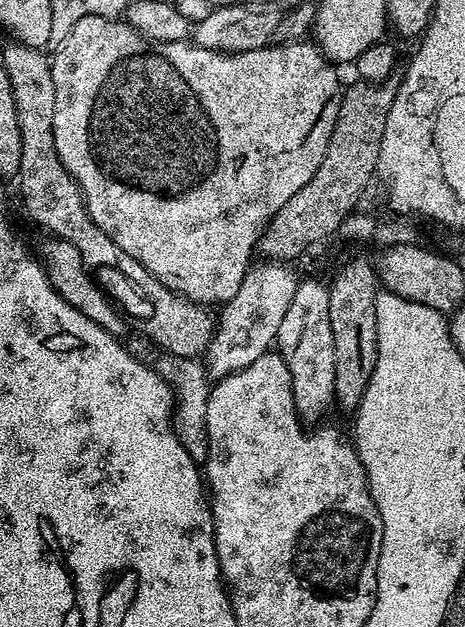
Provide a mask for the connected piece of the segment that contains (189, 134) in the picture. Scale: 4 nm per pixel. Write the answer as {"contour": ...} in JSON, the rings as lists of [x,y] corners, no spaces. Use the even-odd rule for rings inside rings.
{"contour":[[[87,16],[81,18],[79,22],[74,22],[74,30],[70,30],[68,37],[58,45],[55,51],[56,53],[51,53],[50,56],[52,73],[54,74],[54,146],[58,150],[58,158],[62,158],[62,166],[66,166],[66,170],[70,170],[70,174],[78,182],[90,218],[94,218],[96,225],[102,230],[106,230],[106,234],[110,234],[110,238],[114,238],[114,242],[118,242],[118,246],[122,246],[122,250],[126,250],[126,254],[130,254],[130,258],[138,258],[138,262],[142,262],[142,266],[146,266],[146,270],[150,270],[150,274],[154,274],[154,278],[158,278],[158,282],[162,282],[179,296],[184,296],[187,300],[193,300],[196,304],[205,306],[227,304],[230,298],[234,298],[234,294],[238,294],[238,286],[242,286],[242,278],[248,273],[248,269],[253,263],[252,252],[254,256],[260,243],[260,236],[274,218],[274,214],[278,210],[282,210],[282,206],[286,206],[286,201],[289,198],[294,198],[294,194],[298,194],[298,190],[302,190],[302,186],[306,186],[306,182],[310,182],[310,178],[314,178],[314,170],[318,170],[318,166],[322,166],[322,158],[326,154],[326,146],[330,142],[334,122],[338,118],[338,106],[342,95],[342,83],[340,84],[340,76],[336,73],[339,72],[337,65],[326,59],[324,53],[312,42],[271,43],[267,48],[259,48],[258,50],[215,52],[214,50],[206,50],[195,42],[189,43],[188,40],[179,40],[178,42],[147,40],[145,36],[134,31],[123,19],[107,20],[101,16]]]}

